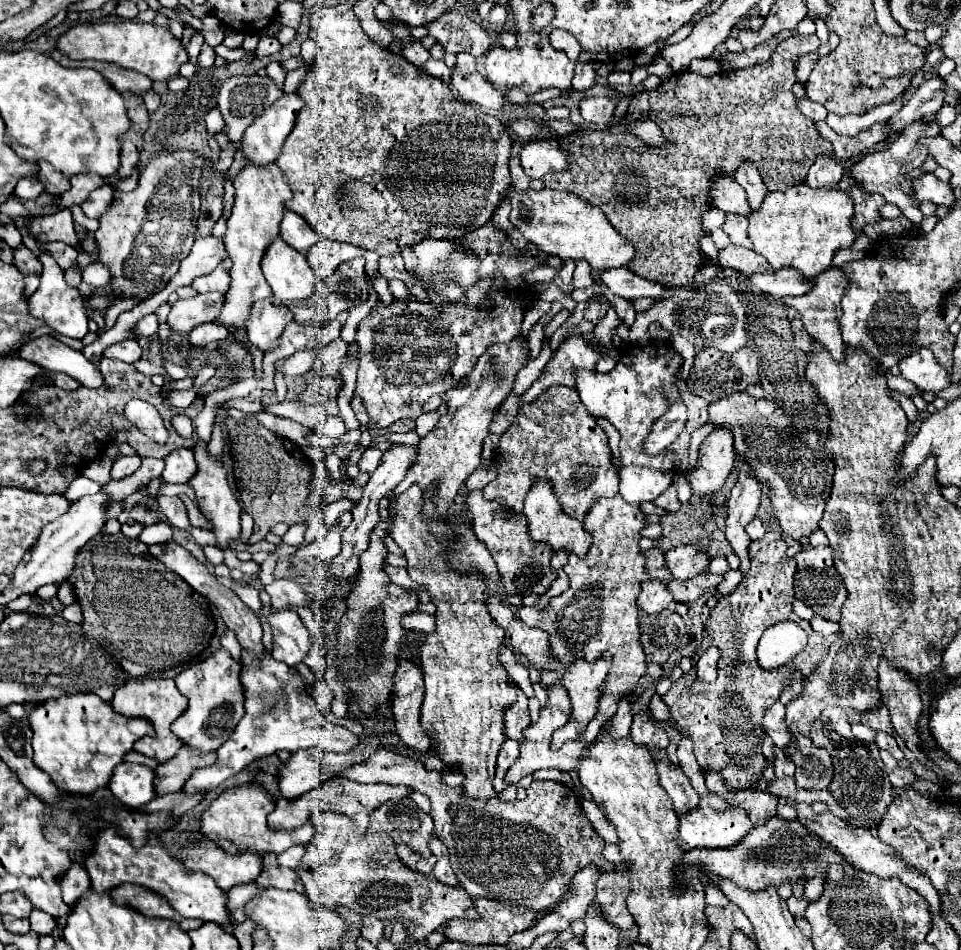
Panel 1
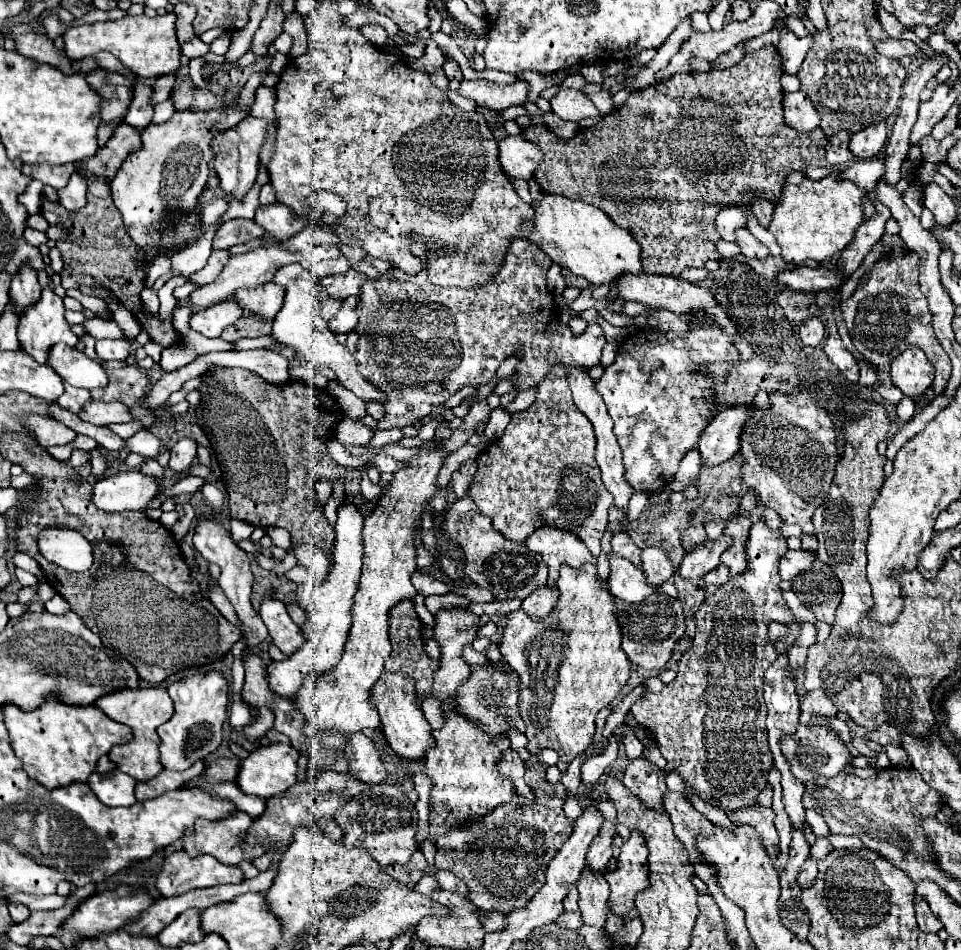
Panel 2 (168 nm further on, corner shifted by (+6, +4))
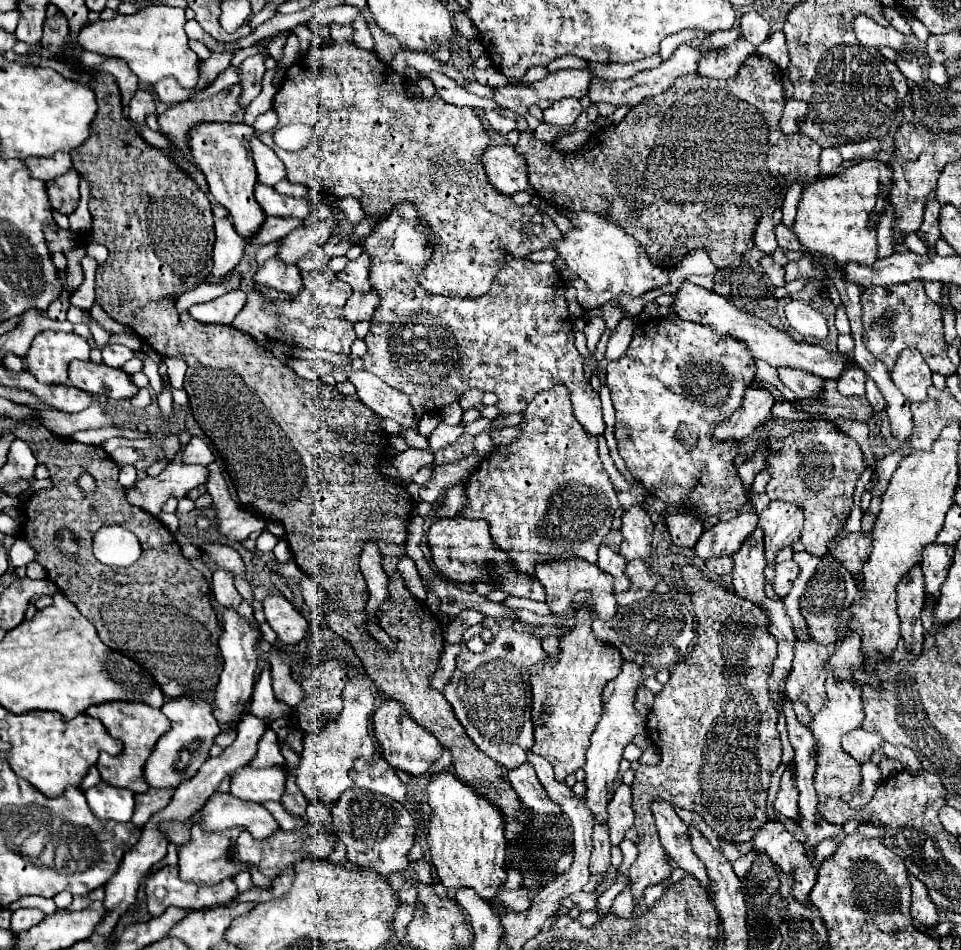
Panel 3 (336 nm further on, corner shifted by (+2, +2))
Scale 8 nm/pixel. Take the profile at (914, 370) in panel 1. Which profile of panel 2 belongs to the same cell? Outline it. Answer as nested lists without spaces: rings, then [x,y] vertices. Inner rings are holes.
[[[908,348],[898,358],[894,358],[890,366],[892,382],[912,398],[920,398],[934,382],[934,366],[922,350]]]

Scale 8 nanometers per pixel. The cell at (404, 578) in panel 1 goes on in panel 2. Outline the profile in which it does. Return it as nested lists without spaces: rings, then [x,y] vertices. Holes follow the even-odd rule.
[[[416,569],[414,572],[411,582],[416,586],[418,594],[422,594],[422,596],[430,596],[430,594],[446,594],[446,592],[450,592],[450,588],[448,588],[444,582],[436,580],[434,576],[428,576],[428,574],[422,573],[419,569]]]

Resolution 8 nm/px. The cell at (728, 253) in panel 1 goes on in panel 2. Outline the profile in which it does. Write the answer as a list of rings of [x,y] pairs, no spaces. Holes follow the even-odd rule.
[[[742,254],[736,256],[738,262],[742,264],[748,264],[752,270],[756,270],[756,274],[760,276],[768,276],[768,278],[776,278],[776,274],[780,270],[790,270],[790,266],[780,258],[780,256],[770,256],[770,258],[764,258],[764,260],[758,260],[758,258],[742,258]]]

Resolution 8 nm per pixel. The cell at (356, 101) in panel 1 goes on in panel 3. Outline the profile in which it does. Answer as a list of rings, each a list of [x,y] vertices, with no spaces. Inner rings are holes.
[[[352,42],[312,50],[292,64],[274,96],[274,112],[278,114],[276,128],[300,122],[310,126],[314,134],[310,144],[298,152],[278,148],[272,140],[272,130],[260,134],[260,140],[284,162],[290,182],[318,188],[324,194],[354,196],[362,202],[366,214],[378,216],[378,222],[388,216],[388,210],[396,202],[404,200],[410,200],[422,212],[422,220],[426,220],[440,238],[420,278],[420,284],[432,294],[478,298],[488,292],[498,268],[504,264],[504,260],[498,260],[498,252],[524,258],[562,238],[562,232],[548,214],[530,204],[516,206],[510,196],[498,194],[488,184],[480,158],[490,144],[490,136],[472,108],[448,104],[438,94],[434,94],[432,100],[412,100],[406,94],[404,80],[388,64],[374,52],[356,48]]]

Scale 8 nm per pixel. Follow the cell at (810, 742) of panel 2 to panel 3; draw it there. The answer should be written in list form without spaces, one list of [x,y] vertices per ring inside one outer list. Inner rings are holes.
[[[852,730],[842,738],[844,750],[858,762],[868,762],[876,754],[876,750],[880,750],[882,742],[882,736],[866,730]]]

